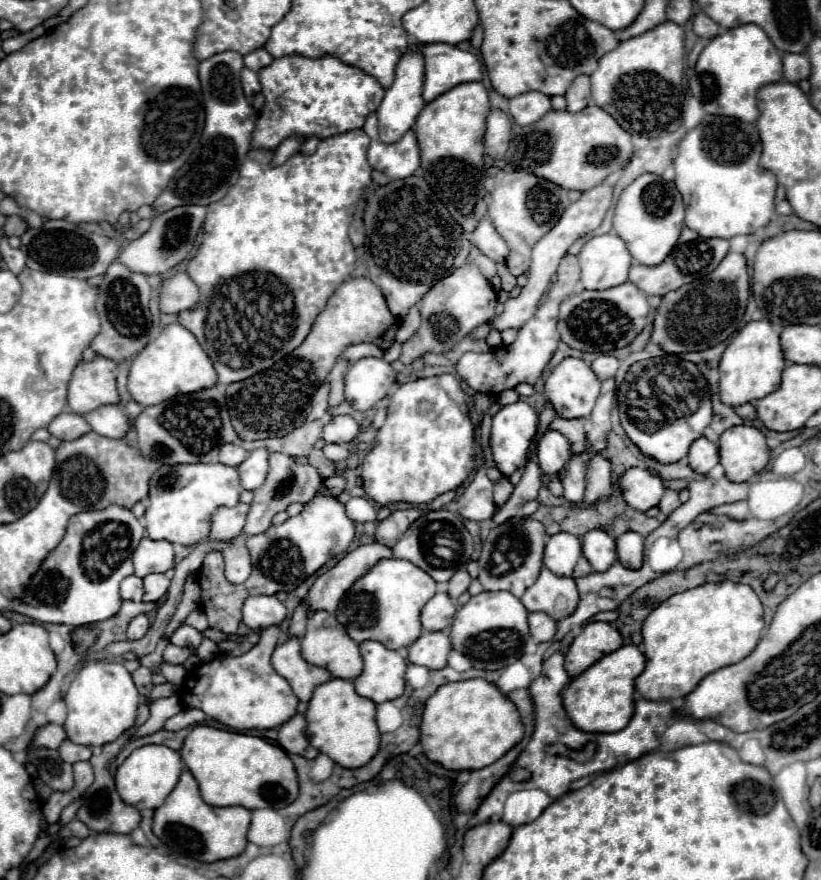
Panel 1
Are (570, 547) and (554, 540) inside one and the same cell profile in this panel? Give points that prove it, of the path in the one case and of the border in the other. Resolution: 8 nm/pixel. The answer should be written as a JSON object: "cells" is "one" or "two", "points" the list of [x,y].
{"cells":"one","points":[[562,542]]}

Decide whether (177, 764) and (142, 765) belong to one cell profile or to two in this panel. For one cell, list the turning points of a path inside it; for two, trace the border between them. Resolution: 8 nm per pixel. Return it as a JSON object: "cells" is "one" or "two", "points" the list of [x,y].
{"cells":"one","points":[[157,771]]}

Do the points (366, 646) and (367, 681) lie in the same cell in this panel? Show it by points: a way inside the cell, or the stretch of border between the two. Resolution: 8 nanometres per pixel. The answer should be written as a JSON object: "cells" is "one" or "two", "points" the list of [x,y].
{"cells":"one","points":[[376,649]]}

